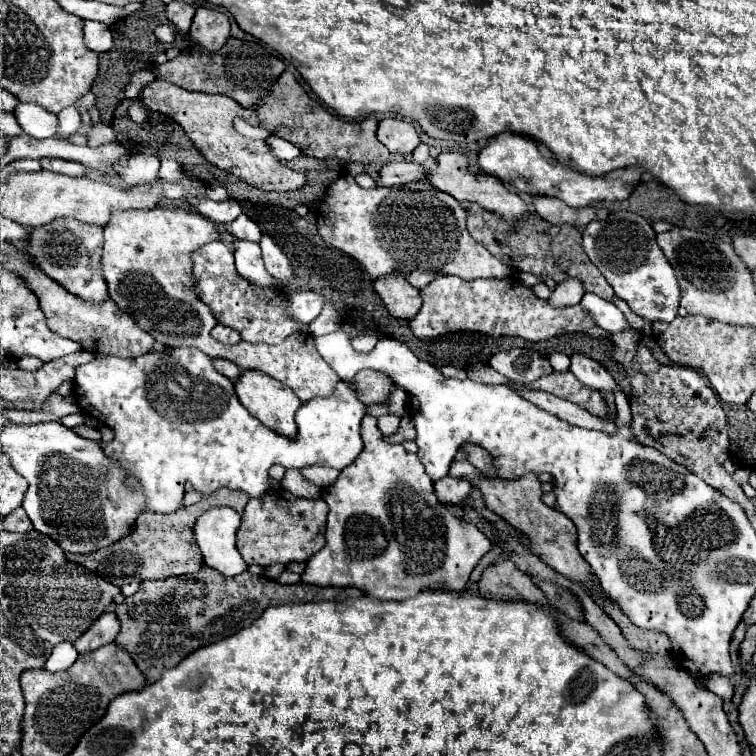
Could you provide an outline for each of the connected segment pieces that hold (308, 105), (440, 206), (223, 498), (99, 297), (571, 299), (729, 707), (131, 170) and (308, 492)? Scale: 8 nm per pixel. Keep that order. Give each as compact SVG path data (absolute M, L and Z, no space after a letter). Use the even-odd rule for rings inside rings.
M282 72L278 82L270 88L270 94L262 96L258 106L254 108L258 114L260 128L268 130L274 136L280 136L292 144L296 144L302 154L312 158L340 158L346 162L362 162L362 164L378 164L390 160L390 152L378 142L376 126L378 120L374 116L362 122L346 122L330 112L326 112L316 100L312 100L306 90L298 84L292 72Z
M350 174L340 176L318 208L318 232L324 242L368 268L374 280L384 274L402 274L414 288L422 288L442 274L478 280L506 278L512 272L468 234L466 208L428 182L364 190Z
M218 488L208 498L202 498L200 502L192 506L184 506L170 514L160 512L146 512L140 516L136 528L132 530L130 538L122 538L120 542L92 552L92 554L66 554L66 560L82 564L90 572L98 574L100 578L122 586L130 582L146 582L146 580L166 580L168 576L180 576L180 574L192 574L202 568L202 554L194 540L194 524L200 514L204 514L210 508L228 506L234 508L238 514L242 514L248 494L242 490L230 490L230 488Z
M56 218L46 226L30 228L30 234L26 238L26 250L36 260L40 270L60 282L64 288L68 288L72 294L102 302L108 298L106 280L102 276L102 242L104 242L104 228L96 224L84 224L74 218Z
M566 278L562 284L558 284L550 296L548 302L552 306L576 306L584 296L584 286L578 278Z
M713 673L704 679L705 687L723 700L723 708L732 727L738 722L738 709L732 703L734 688L729 679L723 675Z
M134 154L126 160L124 166L118 168L118 174L124 184L136 186L138 182L144 184L158 178L158 170L160 170L160 160L156 160L150 154Z
M286 470L286 476L280 484L282 484L284 490L288 490L292 494L298 494L302 498L314 498L314 496L318 498L320 496L320 488L310 484L308 480L304 480L300 470Z

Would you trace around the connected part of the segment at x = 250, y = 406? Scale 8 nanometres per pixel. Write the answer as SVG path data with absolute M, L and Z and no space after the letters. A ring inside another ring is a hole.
M244 370L240 374L240 378L234 382L234 388L236 388L238 400L242 402L242 406L254 418L258 418L266 428L270 428L270 430L274 430L274 432L278 432L282 436L288 436L288 438L294 438L296 436L294 414L296 414L296 410L300 408L302 402L292 394L292 390L288 386L284 386L282 382L266 376L260 370Z

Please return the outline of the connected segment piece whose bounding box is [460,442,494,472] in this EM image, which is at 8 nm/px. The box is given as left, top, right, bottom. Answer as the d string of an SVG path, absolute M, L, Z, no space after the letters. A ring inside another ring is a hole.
M470 442L462 444L460 448L466 452L468 462L474 464L478 470L482 470L482 472L492 472L494 470L494 464L492 464L494 460L492 460L492 456L484 448L480 448L476 444L470 444Z

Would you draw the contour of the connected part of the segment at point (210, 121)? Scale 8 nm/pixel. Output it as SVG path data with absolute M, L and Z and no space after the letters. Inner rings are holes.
M156 78L154 82L142 88L138 98L146 108L174 118L208 162L212 162L214 166L222 170L228 170L230 174L238 176L246 184L260 188L260 190L276 190L276 192L290 192L290 190L298 190L304 186L304 174L290 170L282 166L280 160L272 158L272 152L268 150L268 144L264 140L250 140L234 130L232 120L236 116L242 116L254 126L258 126L258 122L256 122L254 112L242 108L230 96L224 96L224 94L210 96L204 92L188 92L172 82Z

